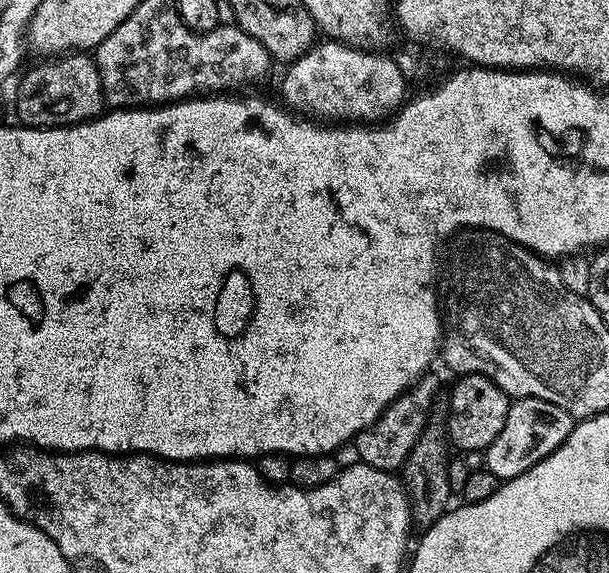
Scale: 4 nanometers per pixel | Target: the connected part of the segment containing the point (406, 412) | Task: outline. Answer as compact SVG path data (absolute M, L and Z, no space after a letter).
M432 375L421 376L407 391L388 405L388 408L368 428L363 428L358 433L354 447L360 455L357 456L359 463L369 464L383 472L395 473L403 469L404 459L426 430L424 423L428 420L428 411L432 408L432 399L435 398L436 387L440 384L439 378Z

